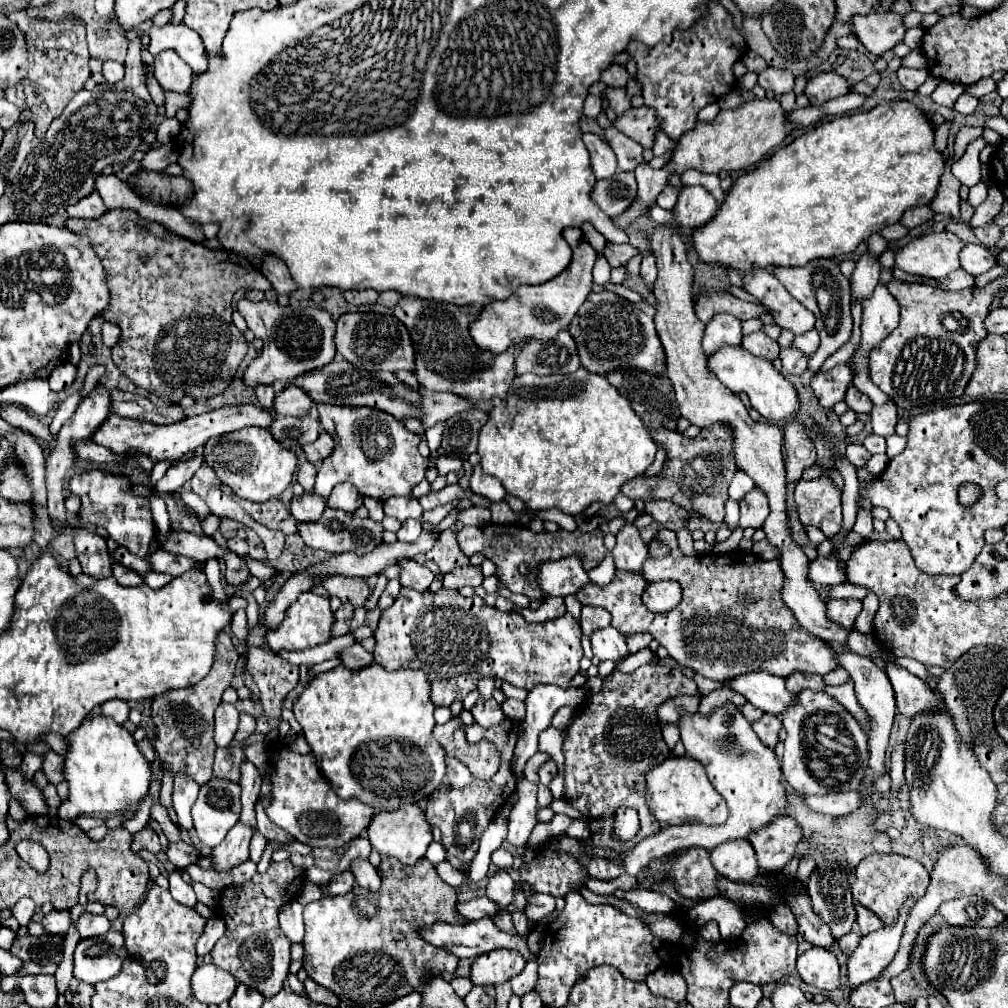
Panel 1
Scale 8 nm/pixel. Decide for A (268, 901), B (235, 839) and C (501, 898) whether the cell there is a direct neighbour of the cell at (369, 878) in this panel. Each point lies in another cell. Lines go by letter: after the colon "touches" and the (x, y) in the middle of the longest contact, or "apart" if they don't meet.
A: apart
B: apart
C: apart

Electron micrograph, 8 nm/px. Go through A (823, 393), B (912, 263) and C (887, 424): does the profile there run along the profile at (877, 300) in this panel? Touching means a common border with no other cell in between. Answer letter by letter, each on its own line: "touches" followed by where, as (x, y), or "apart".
A: touches (852, 377)
B: apart
C: touches (882, 404)

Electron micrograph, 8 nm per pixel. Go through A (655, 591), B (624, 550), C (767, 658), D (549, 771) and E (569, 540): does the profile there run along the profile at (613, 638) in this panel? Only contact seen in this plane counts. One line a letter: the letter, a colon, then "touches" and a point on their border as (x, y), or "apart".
A: apart
B: apart
C: touches (617, 630)
D: apart
E: apart

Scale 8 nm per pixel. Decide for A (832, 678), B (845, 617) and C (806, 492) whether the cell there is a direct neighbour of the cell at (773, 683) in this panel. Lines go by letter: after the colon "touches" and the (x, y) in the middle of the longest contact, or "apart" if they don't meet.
A: apart
B: apart
C: apart

